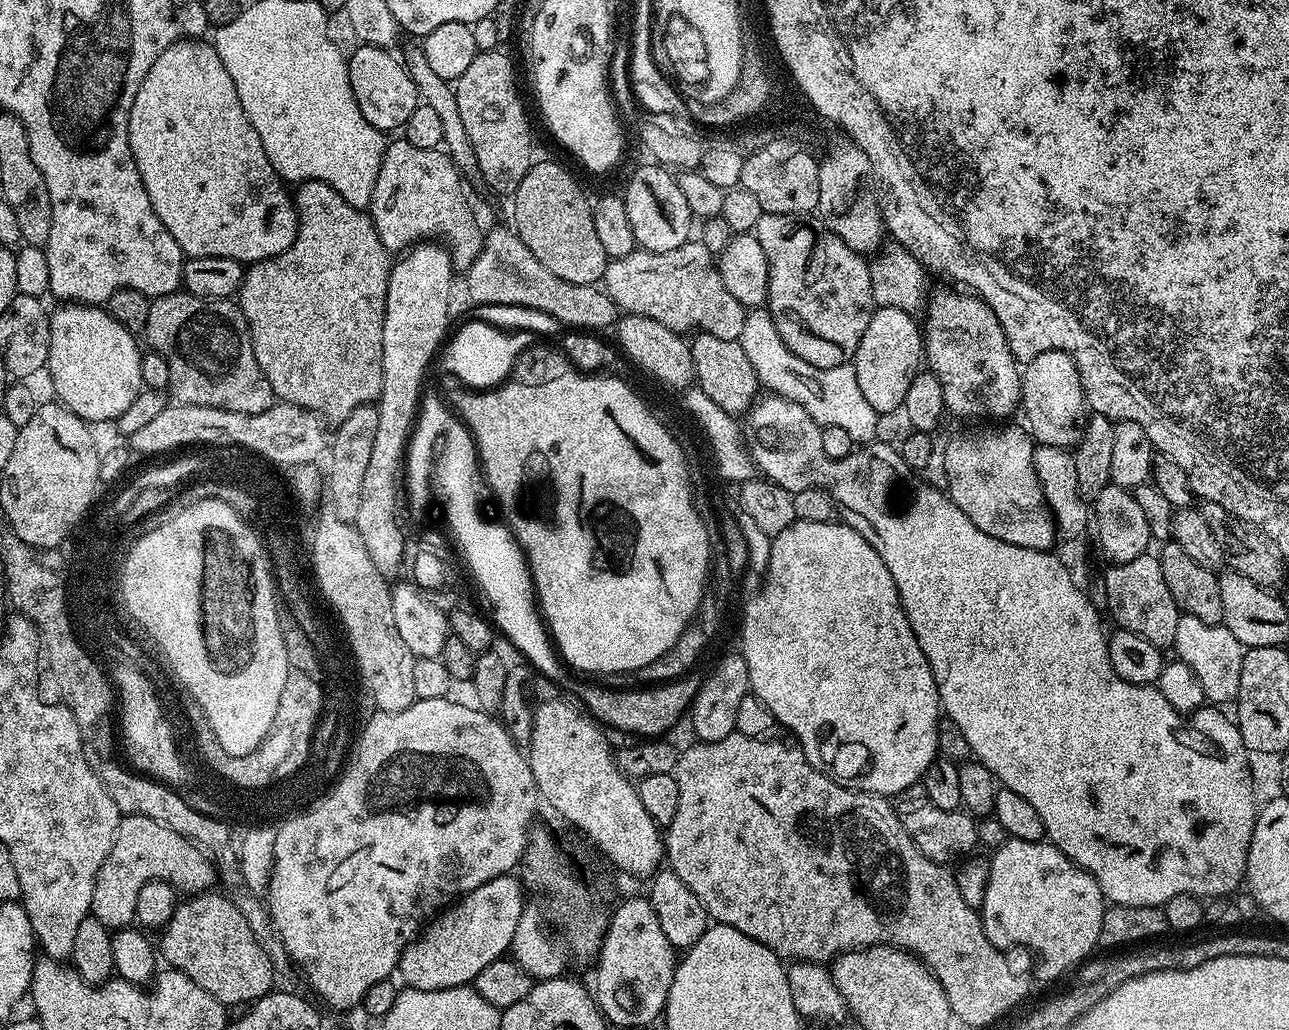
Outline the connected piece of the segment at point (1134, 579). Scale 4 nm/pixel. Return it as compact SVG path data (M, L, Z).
M1145 554L1125 564L1112 564L1104 576L1104 592L1112 607L1112 616L1119 627L1130 630L1155 648L1172 648L1174 634L1178 631L1181 618L1180 607L1174 602L1166 581L1162 579L1162 566L1155 555Z

